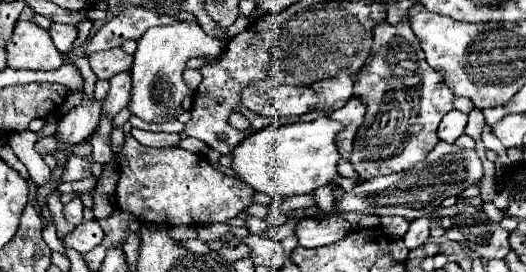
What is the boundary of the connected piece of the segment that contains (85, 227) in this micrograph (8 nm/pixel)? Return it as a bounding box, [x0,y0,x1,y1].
[64,220,104,254]

